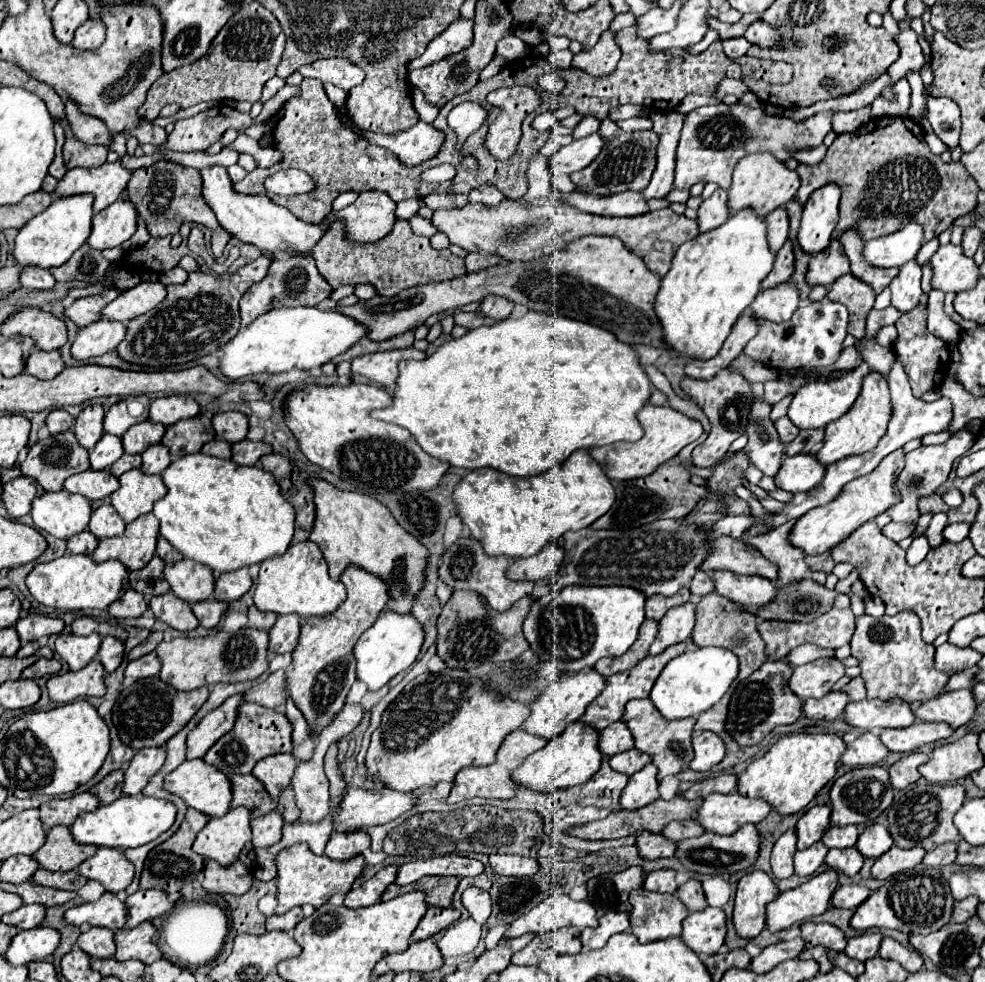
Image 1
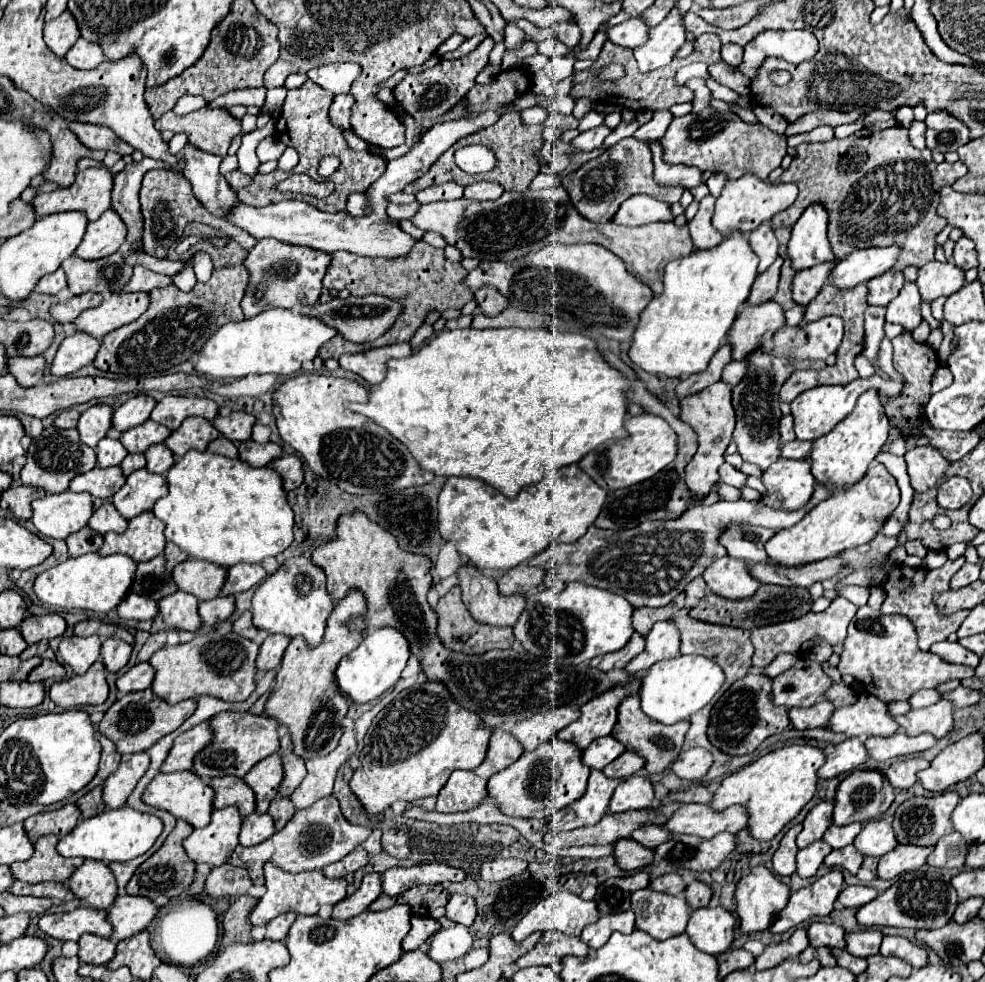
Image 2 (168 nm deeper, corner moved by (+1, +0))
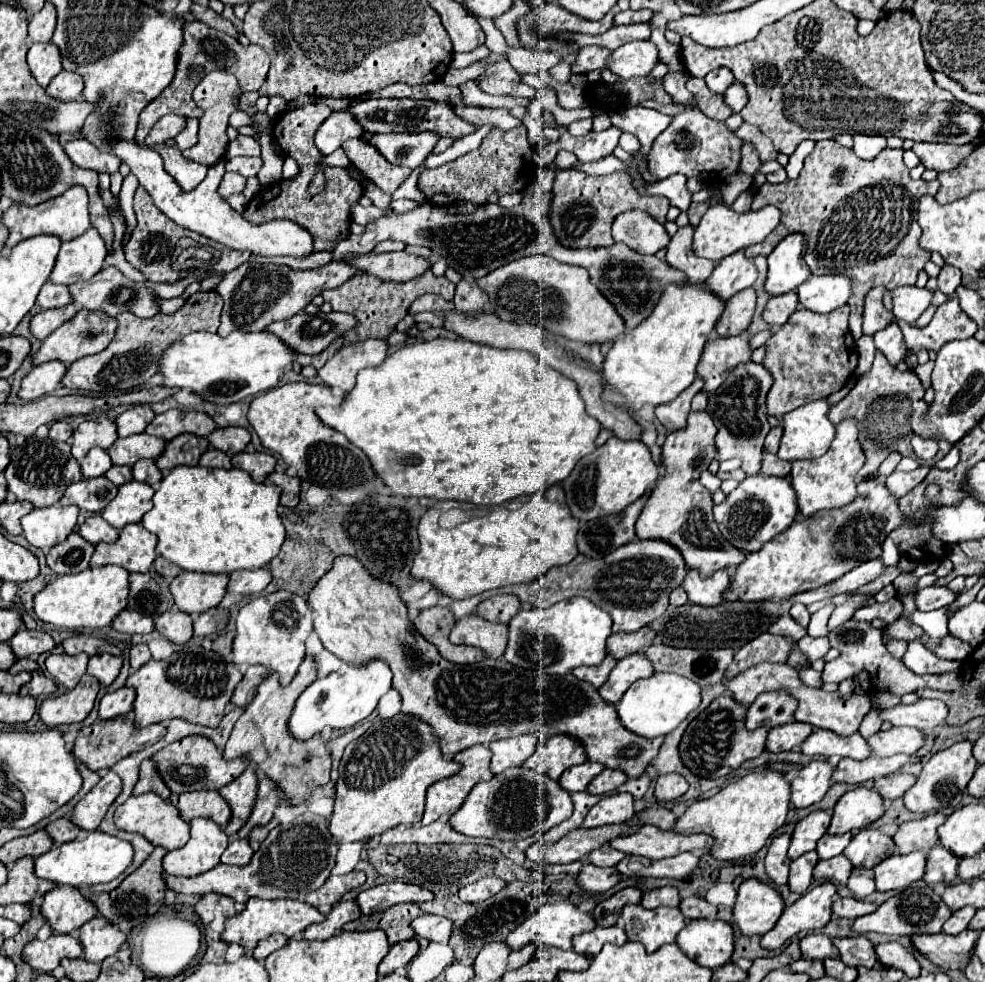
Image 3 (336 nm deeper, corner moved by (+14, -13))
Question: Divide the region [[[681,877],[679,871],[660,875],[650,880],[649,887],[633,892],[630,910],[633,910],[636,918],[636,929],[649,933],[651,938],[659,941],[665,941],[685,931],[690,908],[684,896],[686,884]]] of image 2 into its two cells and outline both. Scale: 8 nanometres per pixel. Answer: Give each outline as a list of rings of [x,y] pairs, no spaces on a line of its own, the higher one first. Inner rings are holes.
[[[679,871],[660,875],[650,880],[649,887],[666,895],[678,896],[684,894],[686,888],[686,884],[681,877]]]
[[[651,887],[633,892],[630,910],[633,910],[636,918],[636,929],[649,933],[651,938],[659,941],[665,941],[670,937],[683,933],[690,918],[690,908],[684,894],[678,896],[666,895],[665,893],[654,891]]]

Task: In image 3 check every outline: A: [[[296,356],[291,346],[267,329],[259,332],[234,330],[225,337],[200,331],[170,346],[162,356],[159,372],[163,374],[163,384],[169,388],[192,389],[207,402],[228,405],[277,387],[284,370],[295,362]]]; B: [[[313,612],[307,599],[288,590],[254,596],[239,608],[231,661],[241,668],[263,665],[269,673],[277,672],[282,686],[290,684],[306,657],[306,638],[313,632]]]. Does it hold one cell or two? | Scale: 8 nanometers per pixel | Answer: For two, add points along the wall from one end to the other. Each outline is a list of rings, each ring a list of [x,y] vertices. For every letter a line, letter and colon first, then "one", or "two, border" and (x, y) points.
A: one
B: one

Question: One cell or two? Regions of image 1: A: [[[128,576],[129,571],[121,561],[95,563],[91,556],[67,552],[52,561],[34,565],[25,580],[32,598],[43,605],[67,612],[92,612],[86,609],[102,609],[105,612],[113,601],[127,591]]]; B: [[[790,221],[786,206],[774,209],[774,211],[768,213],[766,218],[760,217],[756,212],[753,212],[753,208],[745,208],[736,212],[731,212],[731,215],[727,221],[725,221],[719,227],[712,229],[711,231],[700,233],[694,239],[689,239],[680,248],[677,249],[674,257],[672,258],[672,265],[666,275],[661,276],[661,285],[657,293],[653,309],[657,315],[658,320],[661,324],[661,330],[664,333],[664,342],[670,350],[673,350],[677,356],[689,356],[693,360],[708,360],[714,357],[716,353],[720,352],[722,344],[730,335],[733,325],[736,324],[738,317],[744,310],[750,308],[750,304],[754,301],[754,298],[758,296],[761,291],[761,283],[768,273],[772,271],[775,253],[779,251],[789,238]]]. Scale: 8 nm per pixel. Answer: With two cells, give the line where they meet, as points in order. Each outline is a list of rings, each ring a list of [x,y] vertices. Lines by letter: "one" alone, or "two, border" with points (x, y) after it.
A: one
B: two, border (765, 218), (767, 242), (774, 254)

